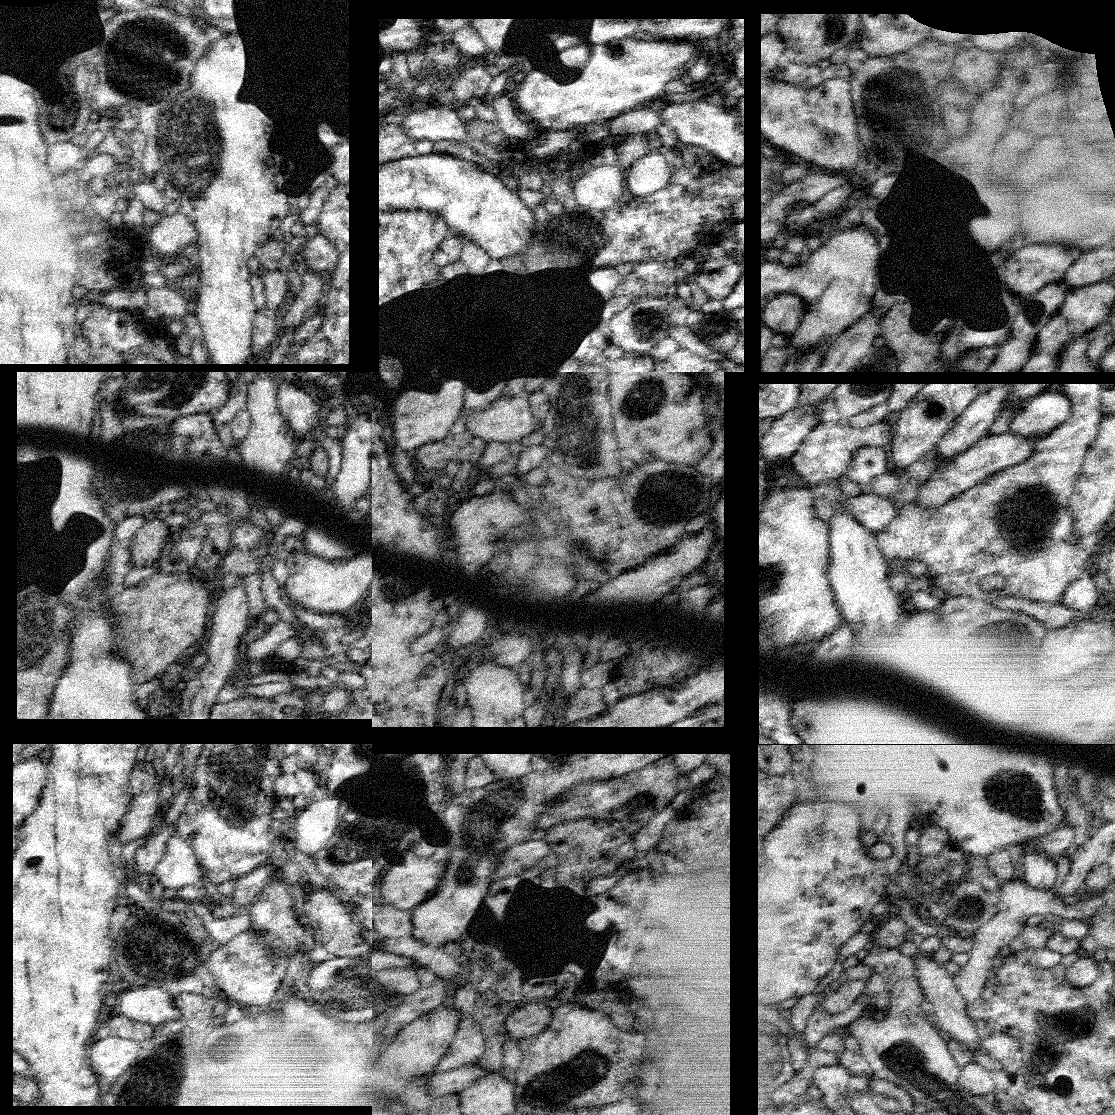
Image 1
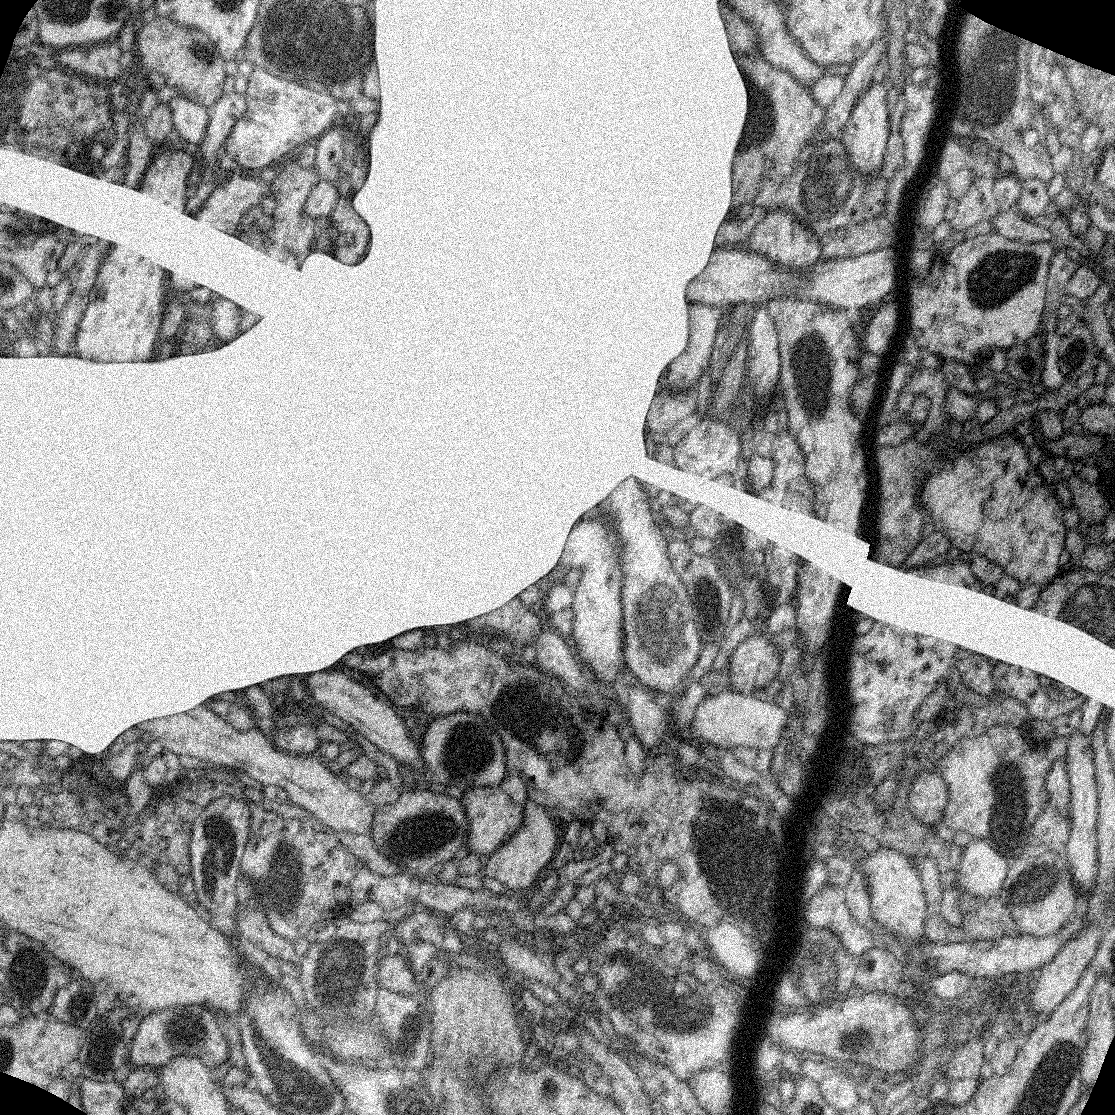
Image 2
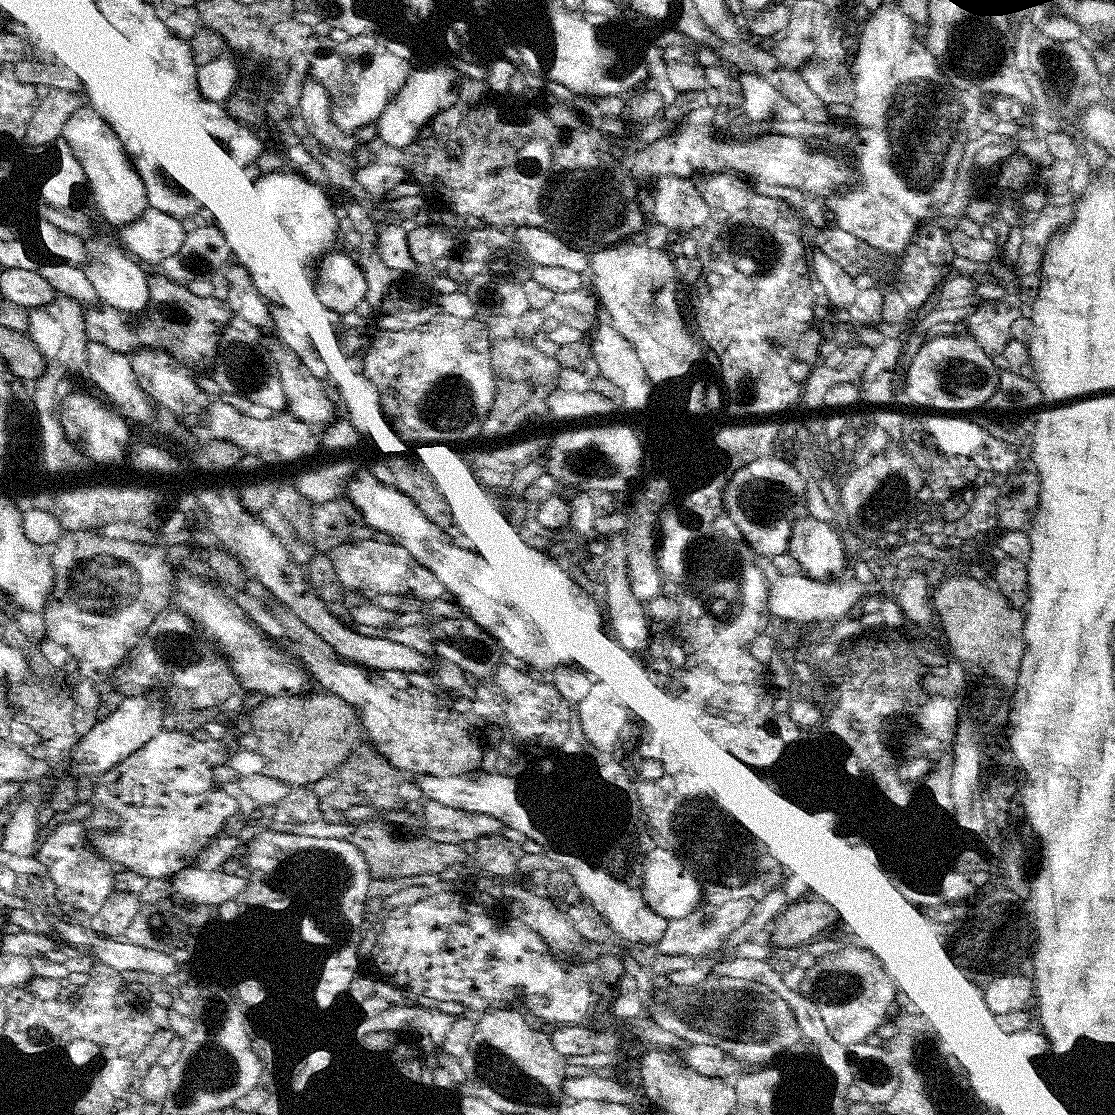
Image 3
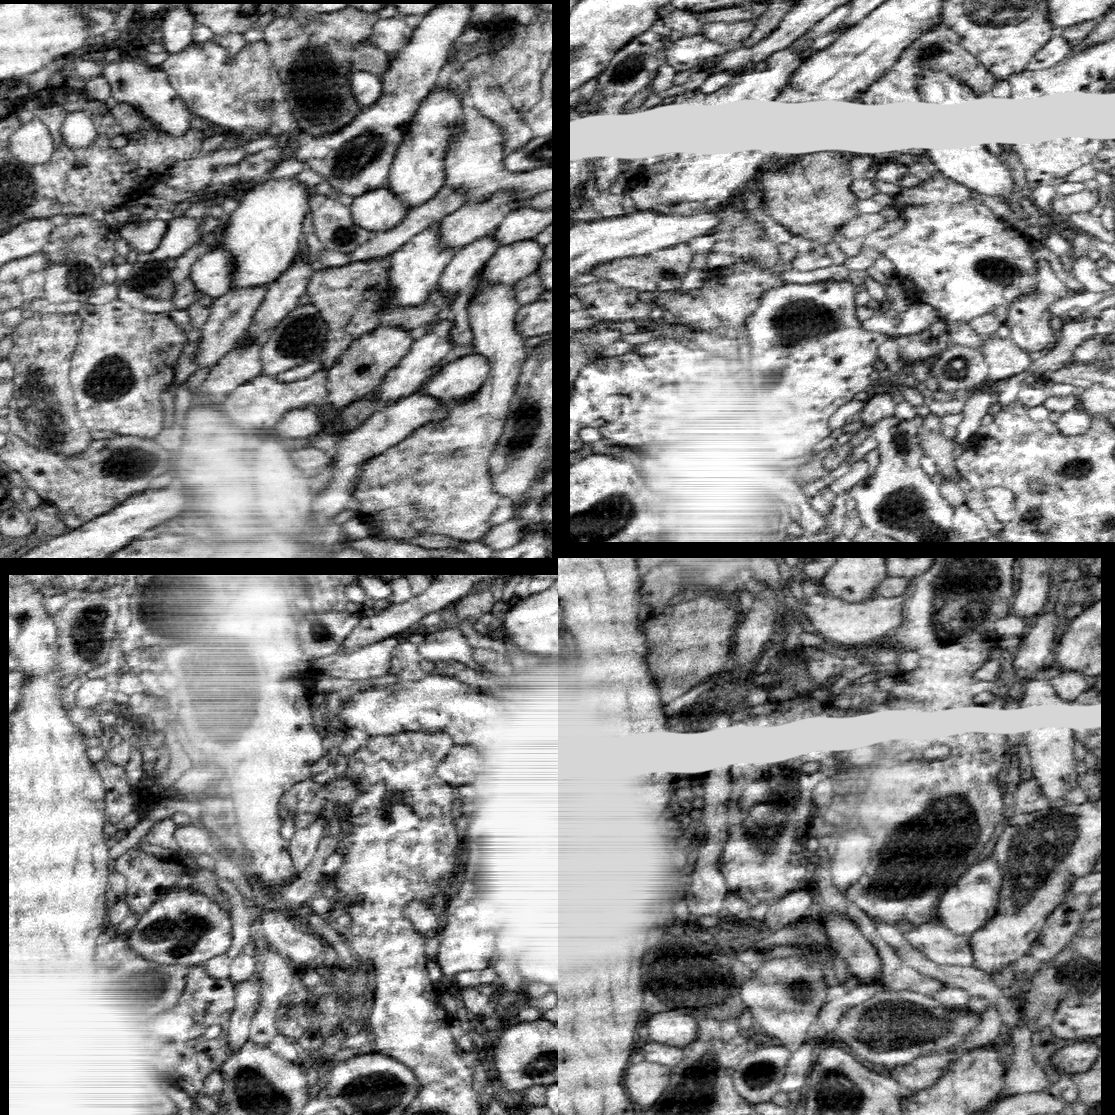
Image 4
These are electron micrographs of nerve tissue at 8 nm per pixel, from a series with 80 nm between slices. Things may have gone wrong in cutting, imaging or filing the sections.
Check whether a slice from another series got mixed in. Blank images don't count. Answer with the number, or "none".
none

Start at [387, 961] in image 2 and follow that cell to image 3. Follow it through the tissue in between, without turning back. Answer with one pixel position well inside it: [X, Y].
[1010, 574]

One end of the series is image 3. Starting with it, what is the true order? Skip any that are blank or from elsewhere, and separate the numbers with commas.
3, 4, 1, 2

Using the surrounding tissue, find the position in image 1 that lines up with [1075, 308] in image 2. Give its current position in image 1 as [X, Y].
[1017, 887]

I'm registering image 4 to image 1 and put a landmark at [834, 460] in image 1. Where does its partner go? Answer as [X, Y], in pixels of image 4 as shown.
[261, 414]

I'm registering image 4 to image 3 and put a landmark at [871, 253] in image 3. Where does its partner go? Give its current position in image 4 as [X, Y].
[273, 802]

